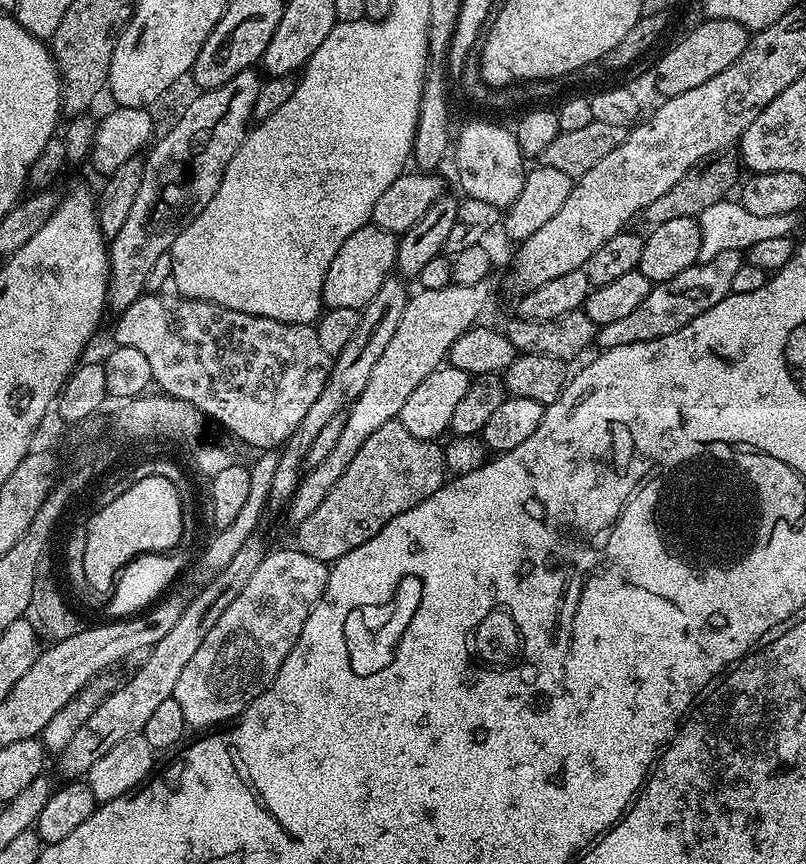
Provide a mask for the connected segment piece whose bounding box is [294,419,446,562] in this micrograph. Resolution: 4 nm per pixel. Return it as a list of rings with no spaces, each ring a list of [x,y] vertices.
[[[399,419],[386,422],[386,426],[374,430],[374,434],[370,434],[370,438],[362,442],[358,454],[354,454],[350,466],[346,466],[346,474],[342,474],[342,478],[334,482],[334,490],[326,494],[322,506],[318,506],[318,510],[314,510],[314,514],[310,514],[310,518],[306,518],[306,522],[302,522],[295,529],[295,547],[299,548],[302,554],[310,554],[310,558],[325,562],[340,560],[350,554],[350,550],[358,550],[362,542],[370,542],[370,538],[374,538],[374,534],[378,534],[382,526],[386,526],[386,522],[390,522],[398,514],[406,514],[406,510],[430,498],[434,490],[441,488],[444,483],[444,448],[437,441],[414,438],[414,434],[410,434],[410,430],[406,430],[406,426],[402,426]]]

